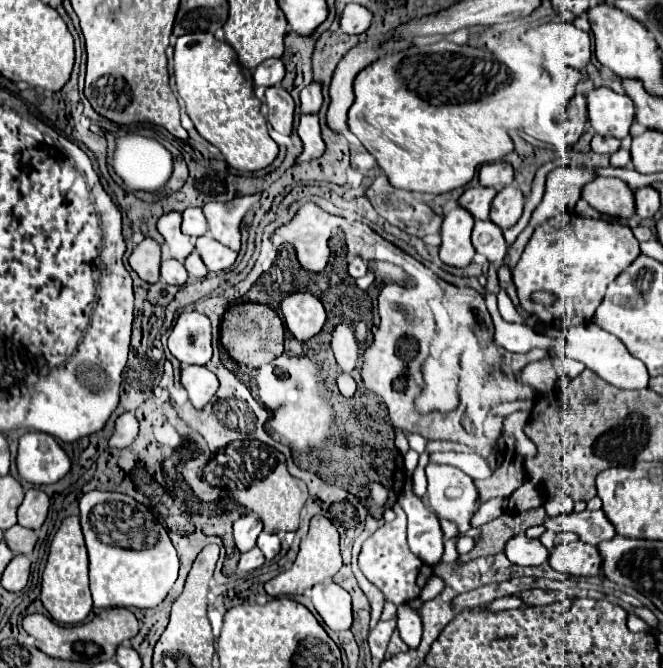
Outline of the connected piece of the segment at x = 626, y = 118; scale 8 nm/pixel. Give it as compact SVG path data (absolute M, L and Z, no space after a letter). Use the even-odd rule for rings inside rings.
M608 87L592 89L588 99L588 121L602 137L624 139L634 121L634 103L628 95L614 93Z

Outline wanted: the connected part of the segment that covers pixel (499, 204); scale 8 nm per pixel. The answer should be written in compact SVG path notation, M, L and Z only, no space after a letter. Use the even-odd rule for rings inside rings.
M504 187L496 193L492 201L492 211L490 211L490 221L494 221L500 229L510 229L518 223L524 211L524 195L518 187Z

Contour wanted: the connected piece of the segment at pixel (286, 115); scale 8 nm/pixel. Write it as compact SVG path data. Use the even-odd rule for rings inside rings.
M280 85L266 89L266 105L268 105L268 123L284 135L292 133L292 115L294 115L294 99Z

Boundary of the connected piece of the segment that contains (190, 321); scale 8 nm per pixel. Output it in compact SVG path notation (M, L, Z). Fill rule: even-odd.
M198 311L180 313L168 337L168 349L180 363L206 365L212 359L210 319Z

